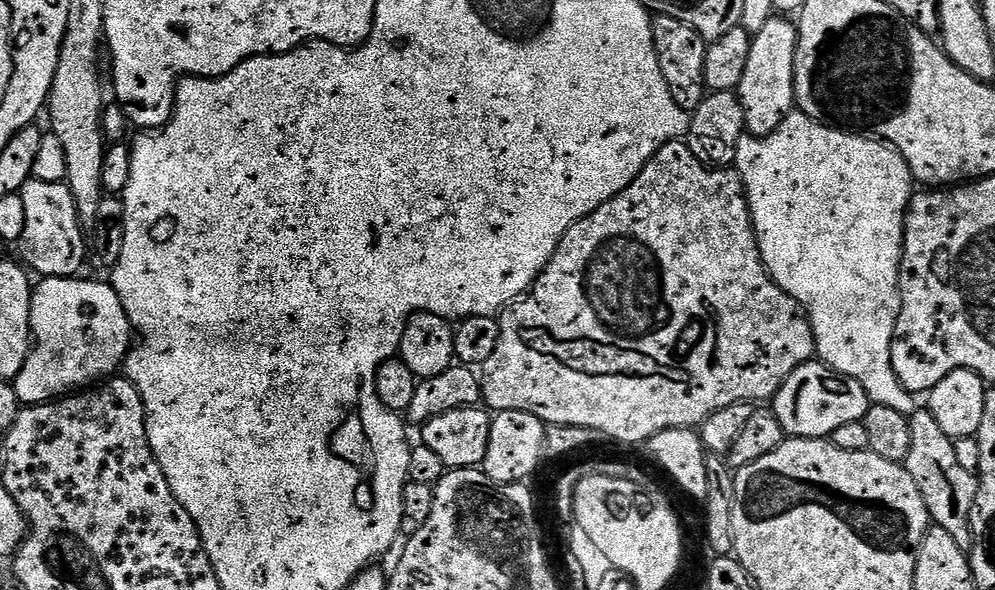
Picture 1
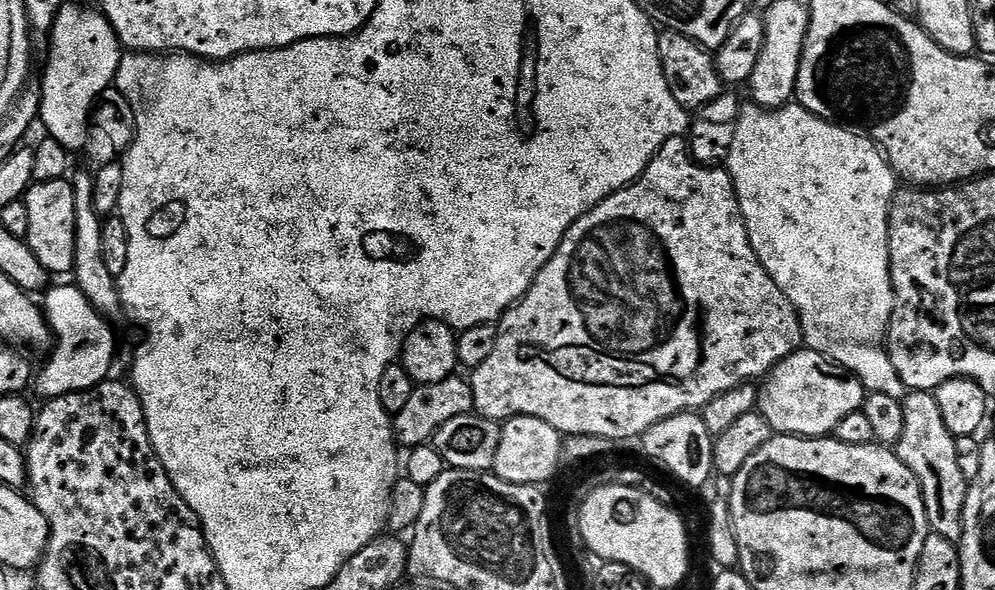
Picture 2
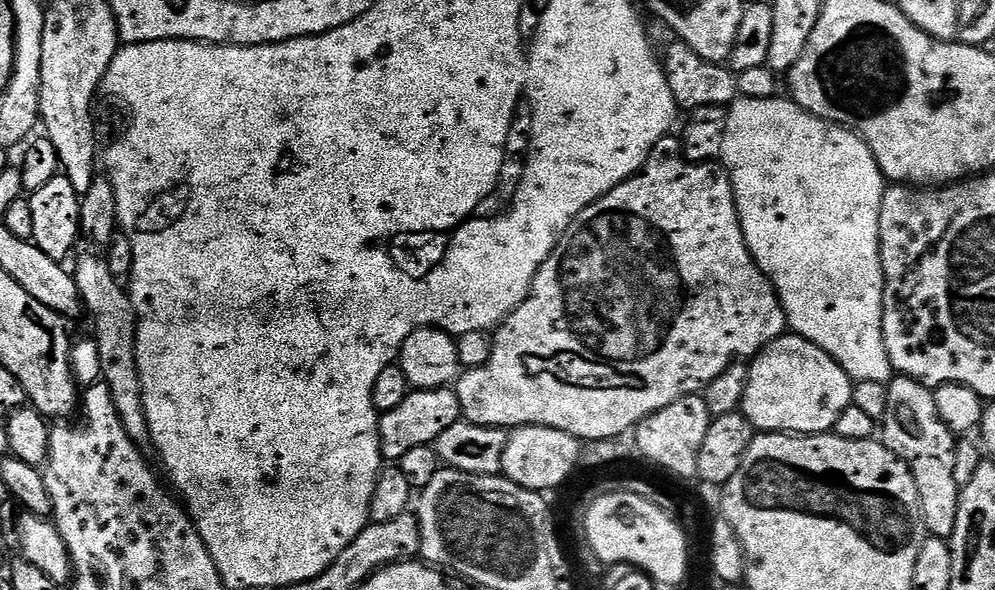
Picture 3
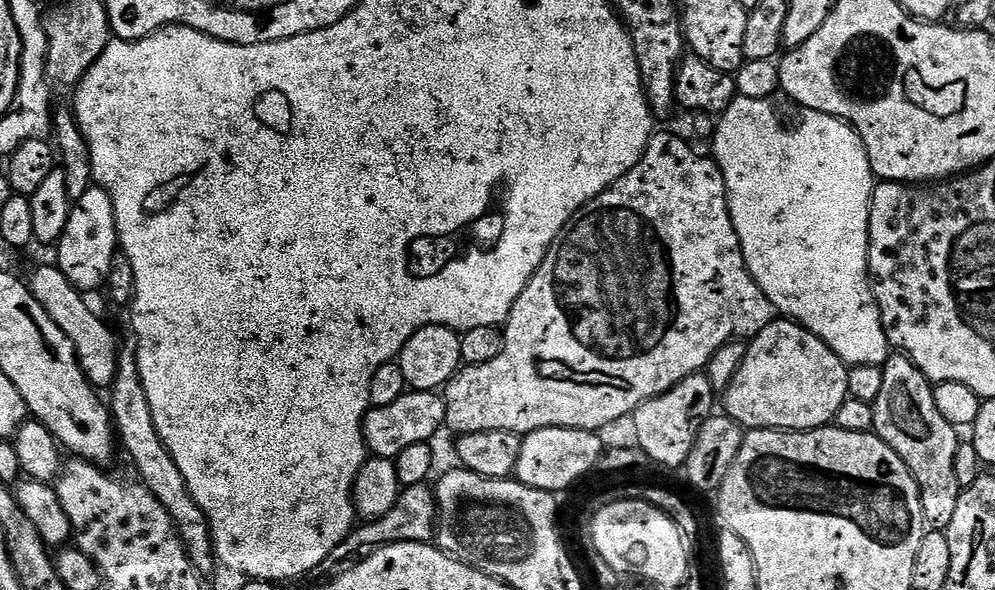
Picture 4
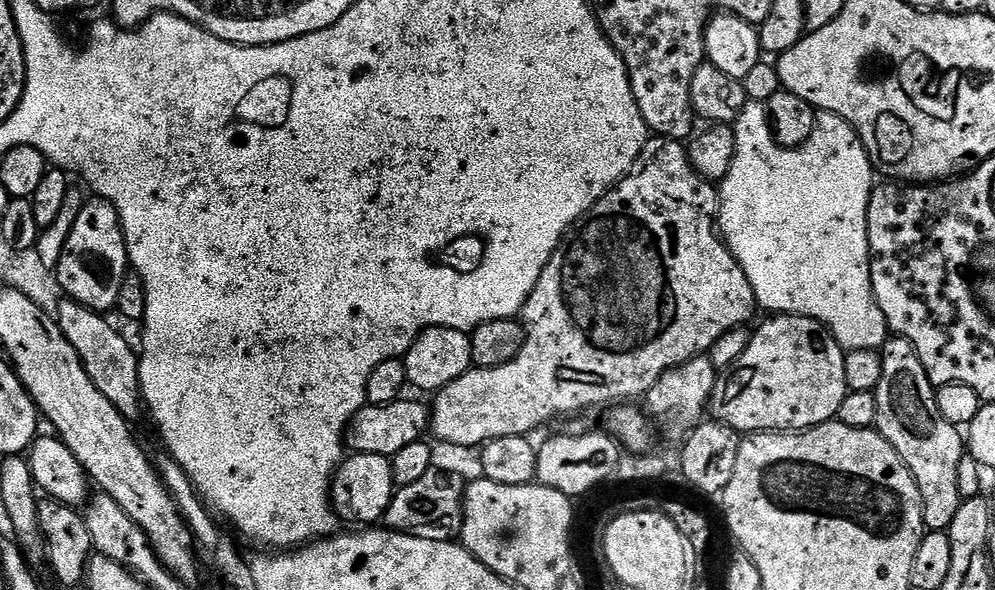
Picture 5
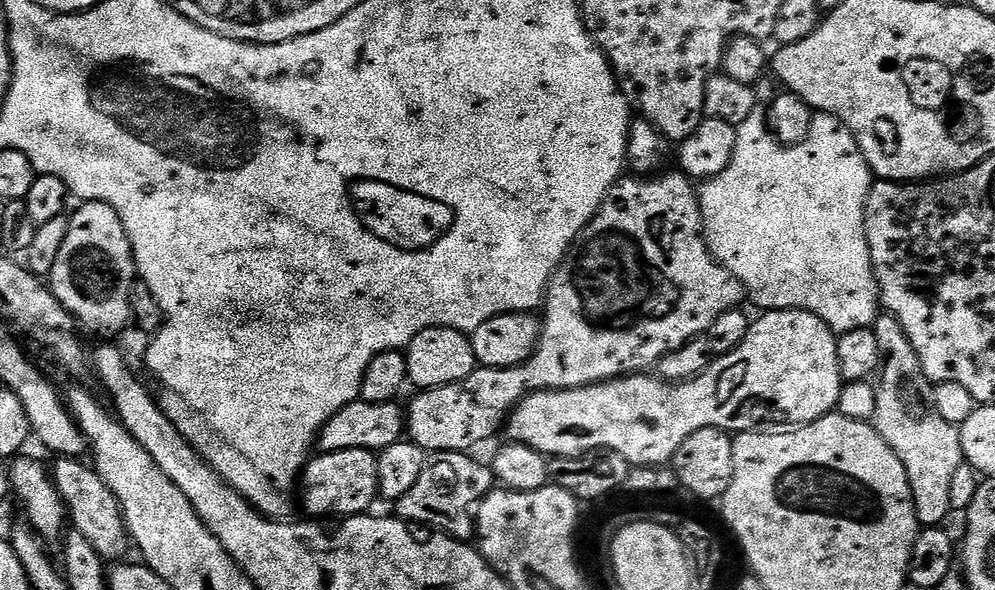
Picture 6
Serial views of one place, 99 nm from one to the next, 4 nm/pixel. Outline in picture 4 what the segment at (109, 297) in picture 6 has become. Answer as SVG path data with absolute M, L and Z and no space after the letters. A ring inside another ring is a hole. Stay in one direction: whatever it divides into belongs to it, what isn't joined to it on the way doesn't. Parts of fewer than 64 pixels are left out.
M91 186L82 198L72 206L72 213L66 222L64 236L58 242L60 260L58 266L74 287L85 294L91 294L95 288L103 289L112 273L112 263L118 255L120 236L116 233L116 211L110 194L105 188Z

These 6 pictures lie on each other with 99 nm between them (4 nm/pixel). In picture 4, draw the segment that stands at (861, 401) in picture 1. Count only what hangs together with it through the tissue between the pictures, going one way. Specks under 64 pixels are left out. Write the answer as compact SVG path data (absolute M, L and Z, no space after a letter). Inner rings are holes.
M773 319L757 336L751 337L748 353L727 392L722 396L722 408L732 419L737 420L745 429L770 428L785 432L810 432L814 428L831 425L836 419L842 402L848 399L848 369L810 330L806 330L795 320Z

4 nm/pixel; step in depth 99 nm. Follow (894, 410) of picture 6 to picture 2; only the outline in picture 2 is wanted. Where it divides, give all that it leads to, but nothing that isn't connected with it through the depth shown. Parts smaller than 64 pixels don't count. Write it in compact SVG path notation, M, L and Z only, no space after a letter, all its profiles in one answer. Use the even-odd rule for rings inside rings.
M909 391L902 403L906 419L902 438L894 445L895 454L912 471L914 478L918 478L929 529L942 538L959 541L970 482L962 470L958 470L956 437L950 434L950 430L946 430L946 422L942 422L942 410L938 410L933 393Z

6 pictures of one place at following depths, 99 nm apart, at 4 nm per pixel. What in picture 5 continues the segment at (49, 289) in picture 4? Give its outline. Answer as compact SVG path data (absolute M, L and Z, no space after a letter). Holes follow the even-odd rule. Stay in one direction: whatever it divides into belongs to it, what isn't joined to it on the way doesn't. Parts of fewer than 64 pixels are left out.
M64 298L60 301L58 312L54 317L64 337L74 346L90 382L98 386L105 398L110 398L112 405L132 422L142 412L142 393L140 390L140 362L135 347L128 345L128 340L101 313L82 306L76 300Z

